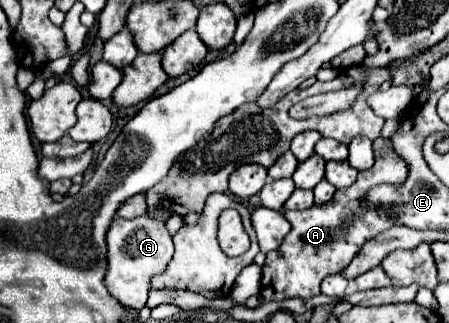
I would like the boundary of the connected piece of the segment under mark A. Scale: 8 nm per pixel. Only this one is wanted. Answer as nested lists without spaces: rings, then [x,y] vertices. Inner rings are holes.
[[[384,137],[374,141],[374,157],[376,163],[370,167],[370,171],[358,173],[356,183],[346,189],[338,189],[332,201],[314,205],[306,211],[284,211],[284,217],[292,223],[292,231],[284,237],[278,249],[266,255],[260,289],[262,301],[284,301],[290,297],[306,299],[320,295],[320,283],[324,277],[342,273],[342,269],[350,265],[366,241],[396,225],[394,217],[390,217],[386,209],[378,209],[378,205],[366,205],[366,193],[370,187],[380,183],[402,185],[408,173],[406,161],[402,161],[402,157],[390,149],[390,139]]]

